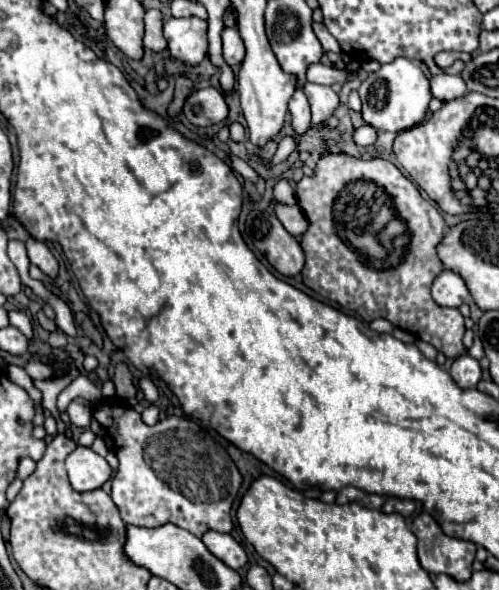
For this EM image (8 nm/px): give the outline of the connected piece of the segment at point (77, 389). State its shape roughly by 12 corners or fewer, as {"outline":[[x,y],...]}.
{"outline":[[80,375],[59,394],[59,412],[77,397],[102,399],[101,388]]}

